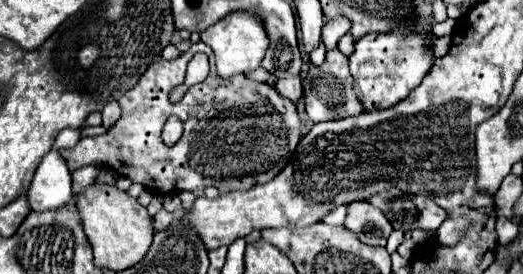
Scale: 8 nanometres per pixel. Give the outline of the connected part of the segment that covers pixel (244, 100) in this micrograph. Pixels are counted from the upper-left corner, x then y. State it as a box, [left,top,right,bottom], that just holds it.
[60,42,300,196]

